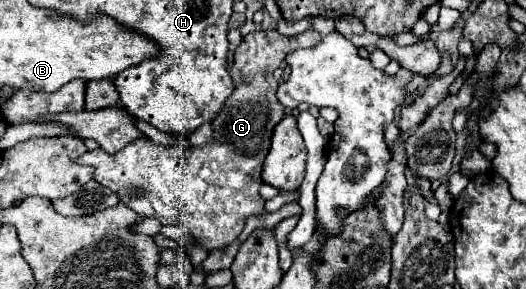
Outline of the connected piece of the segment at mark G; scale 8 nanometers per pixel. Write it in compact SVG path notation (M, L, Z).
M273 29L243 37L229 67L235 91L211 121L213 141L193 147L157 145L141 137L115 155L95 149L77 161L91 165L95 169L93 179L117 193L119 201L141 217L155 217L161 225L183 227L207 251L227 247L239 237L249 213L265 213L263 199L259 197L261 181L249 173L261 173L273 129L285 117L285 109L275 97L277 79L273 71L285 61L285 55L297 47L295 37L283 37Z

